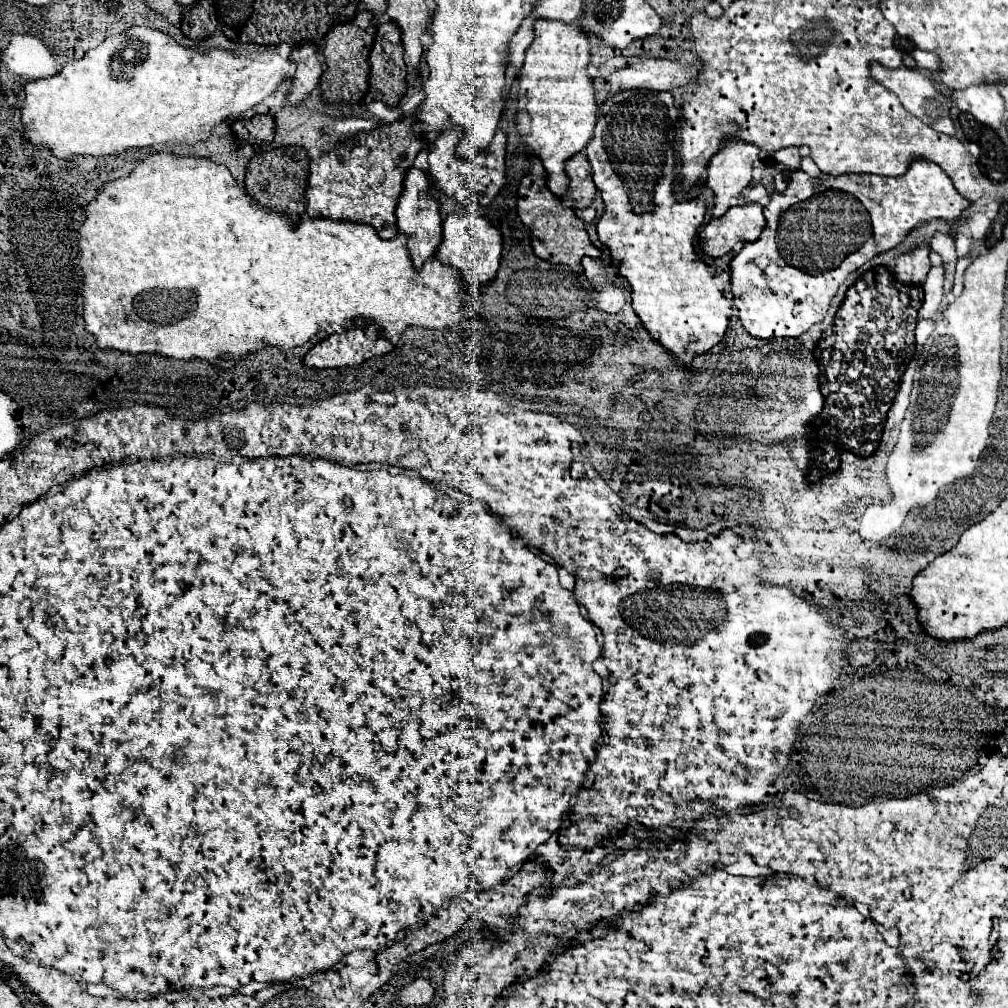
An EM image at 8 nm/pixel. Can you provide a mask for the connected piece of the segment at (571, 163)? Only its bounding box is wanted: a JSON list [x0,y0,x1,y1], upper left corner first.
[565,153,597,207]

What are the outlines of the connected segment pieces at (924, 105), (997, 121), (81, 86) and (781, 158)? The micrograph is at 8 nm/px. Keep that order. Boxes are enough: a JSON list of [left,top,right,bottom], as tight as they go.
[[869,61,955,135],[951,85,1003,129],[21,27,297,159],[773,147,801,169]]

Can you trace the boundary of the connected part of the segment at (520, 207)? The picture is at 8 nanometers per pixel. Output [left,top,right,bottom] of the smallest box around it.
[517,155,601,273]

